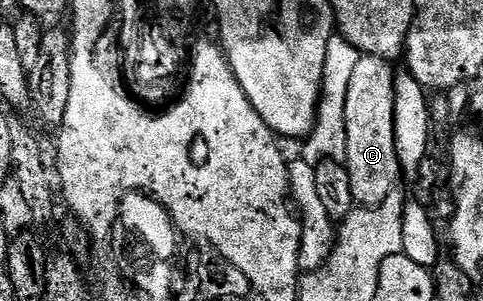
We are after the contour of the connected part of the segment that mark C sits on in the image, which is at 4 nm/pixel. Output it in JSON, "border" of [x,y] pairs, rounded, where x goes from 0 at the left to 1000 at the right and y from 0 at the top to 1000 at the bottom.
{"border":[[[749,179],[731,223],[729,259],[723,262],[718,339],[714,342],[714,415],[718,419],[718,518],[714,535],[720,591],[729,605],[729,658],[735,681],[754,691],[776,691],[791,678],[812,631],[826,621],[824,585],[834,581],[820,498],[820,432],[816,429],[816,272],[820,239],[810,216],[783,186]]]}

